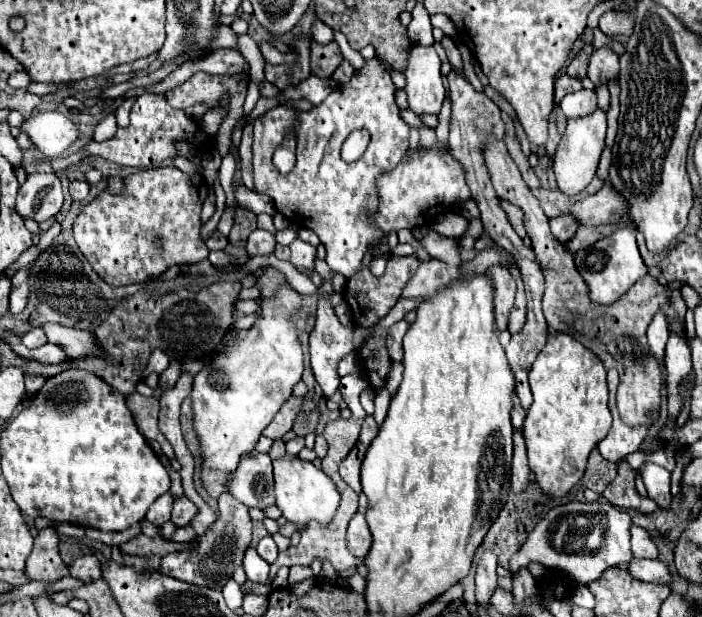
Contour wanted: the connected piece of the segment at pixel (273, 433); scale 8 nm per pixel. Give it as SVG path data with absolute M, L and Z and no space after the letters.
M291 397L283 403L283 407L279 409L279 413L275 415L275 419L265 427L263 435L271 437L271 439L281 439L287 431L291 431L293 427L293 421L297 419L299 411L303 409L303 403L305 403L307 397Z

